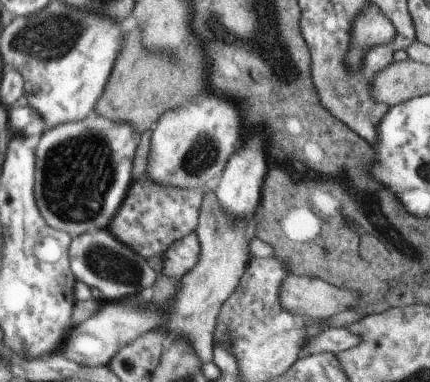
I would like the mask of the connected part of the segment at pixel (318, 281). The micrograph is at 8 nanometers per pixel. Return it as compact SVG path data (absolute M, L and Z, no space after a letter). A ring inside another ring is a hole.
M287 277L281 290L282 306L298 315L327 319L355 306L357 292L333 286L319 277Z

